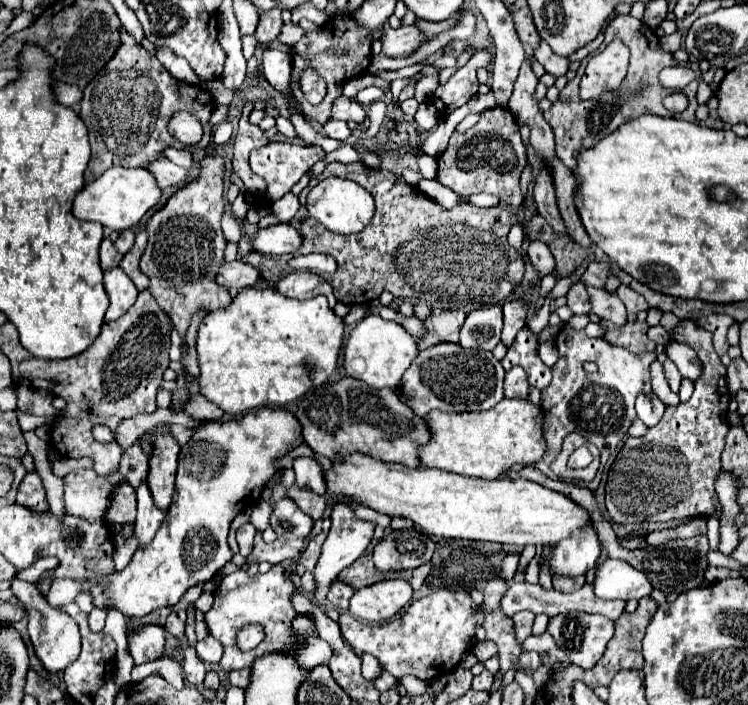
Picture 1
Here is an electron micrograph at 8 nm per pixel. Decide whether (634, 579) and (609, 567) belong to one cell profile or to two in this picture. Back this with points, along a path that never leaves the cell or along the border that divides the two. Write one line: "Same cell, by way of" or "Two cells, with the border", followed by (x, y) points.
Same cell, by way of (622, 573)

